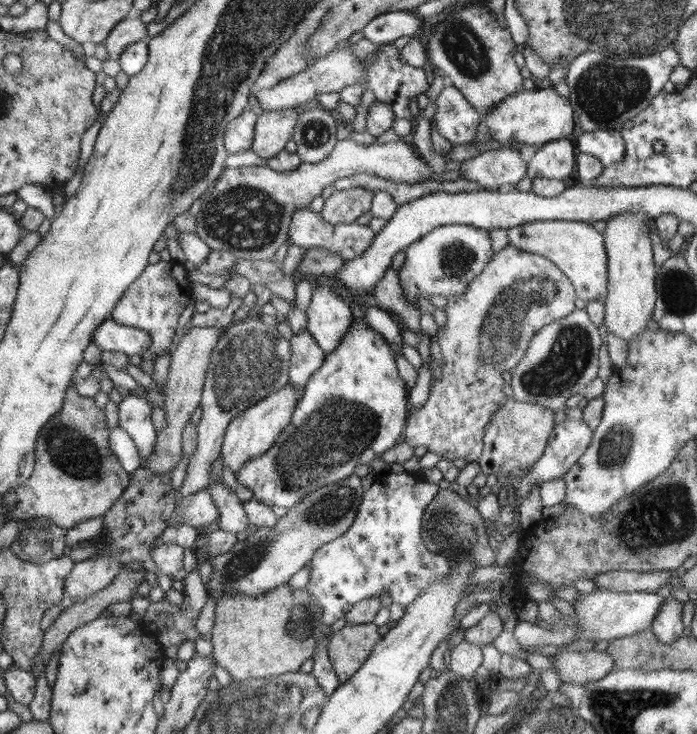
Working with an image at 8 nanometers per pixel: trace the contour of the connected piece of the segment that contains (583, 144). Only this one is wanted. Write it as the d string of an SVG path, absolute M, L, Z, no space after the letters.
M617 129L583 132L575 143L581 153L597 158L605 167L620 164L626 154L624 139Z

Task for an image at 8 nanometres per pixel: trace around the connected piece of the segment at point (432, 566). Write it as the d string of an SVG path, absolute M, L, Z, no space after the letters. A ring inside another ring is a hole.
M422 472L378 473L372 487L364 493L358 514L352 526L342 536L318 547L310 560L310 580L305 586L310 596L322 606L324 626L332 625L364 598L388 594L393 602L410 606L426 588L434 582L442 582L450 576L451 564L442 556L430 552L422 540L422 516L424 508L436 498L441 490L439 484L430 484Z

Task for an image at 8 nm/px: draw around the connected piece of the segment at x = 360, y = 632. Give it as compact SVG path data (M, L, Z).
M375 623L350 624L332 633L328 642L328 658L340 683L346 683L364 664L374 644L382 638Z

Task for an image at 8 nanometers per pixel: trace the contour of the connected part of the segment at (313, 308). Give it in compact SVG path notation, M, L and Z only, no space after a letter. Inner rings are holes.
M318 285L312 291L311 303L306 310L307 316L307 332L315 339L315 342L320 346L323 354L330 355L335 352L335 349L341 344L342 338L345 336L344 332L352 326L354 317L350 304L346 304L337 293L335 293L329 286Z

